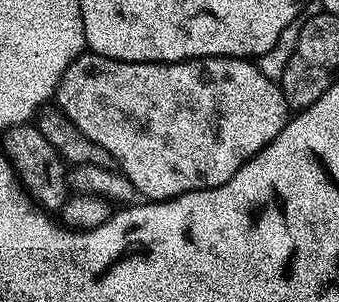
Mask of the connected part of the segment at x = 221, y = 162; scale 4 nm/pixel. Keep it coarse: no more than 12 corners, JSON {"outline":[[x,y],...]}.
{"outline":[[83,51],[56,105],[147,202],[228,183],[288,120],[253,60]]}

